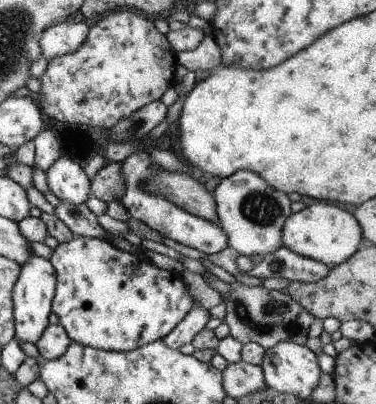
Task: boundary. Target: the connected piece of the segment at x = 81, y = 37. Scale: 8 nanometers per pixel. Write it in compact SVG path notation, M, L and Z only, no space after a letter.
M72 21L46 28L39 39L42 56L48 60L74 53L84 43L89 29L85 22Z

